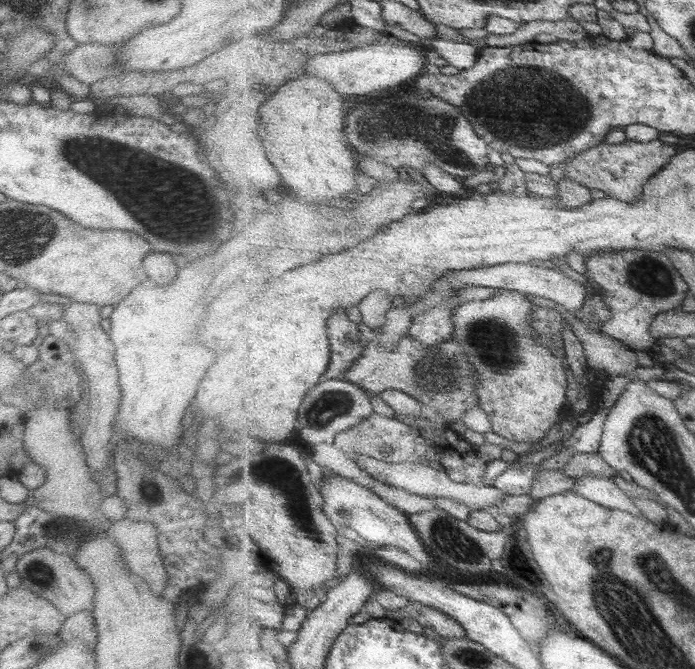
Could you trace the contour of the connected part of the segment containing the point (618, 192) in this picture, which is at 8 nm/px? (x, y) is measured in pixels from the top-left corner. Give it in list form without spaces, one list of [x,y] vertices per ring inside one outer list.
[[[658,139],[647,143],[625,140],[619,144],[604,143],[592,150],[577,154],[565,163],[569,172],[567,178],[577,180],[590,188],[603,190],[608,196],[623,201],[639,201],[644,194],[645,186],[678,154],[674,144]]]

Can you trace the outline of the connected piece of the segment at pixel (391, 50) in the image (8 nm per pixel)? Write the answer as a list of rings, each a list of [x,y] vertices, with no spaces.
[[[388,35],[376,44],[358,49],[309,54],[305,74],[302,75],[317,76],[327,80],[346,98],[375,97],[390,93],[392,88],[402,86],[404,82],[424,74],[428,64],[425,53],[428,48],[428,43],[425,41],[408,42]]]

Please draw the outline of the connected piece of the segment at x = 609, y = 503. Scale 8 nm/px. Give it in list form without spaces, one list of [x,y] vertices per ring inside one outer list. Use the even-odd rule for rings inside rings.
[[[587,476],[586,478],[576,478],[576,480],[577,485],[574,491],[587,496],[589,500],[606,508],[625,510],[643,516],[642,510],[636,506],[636,502],[614,482],[614,479]]]

